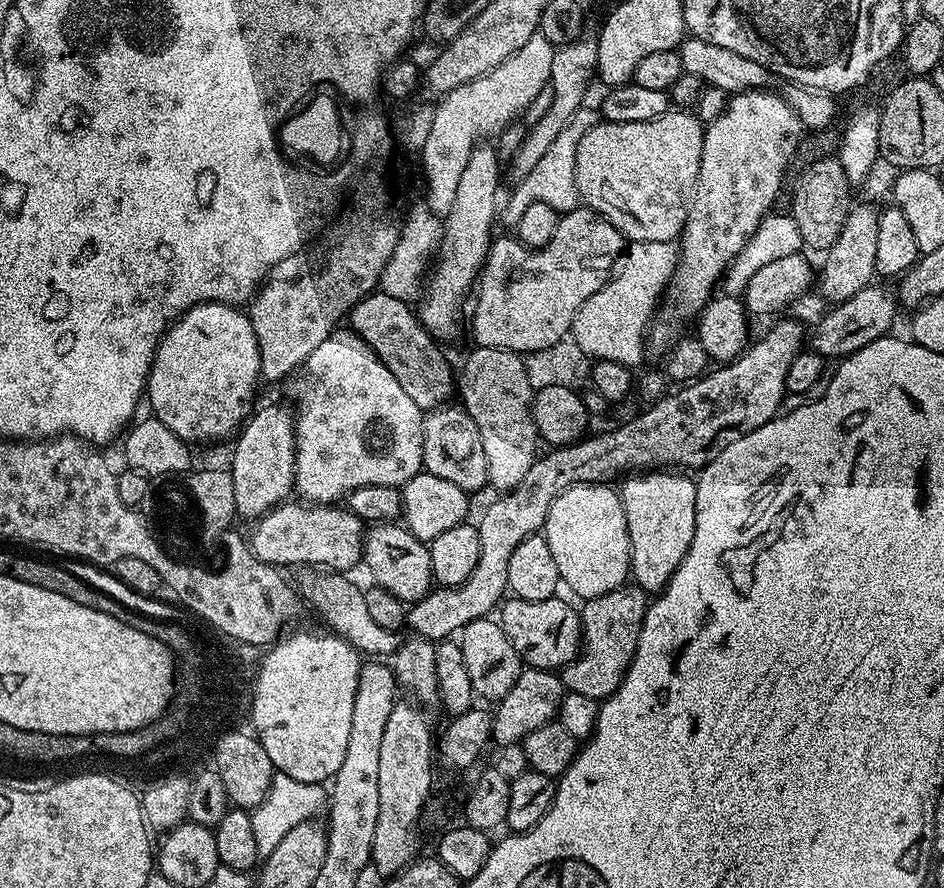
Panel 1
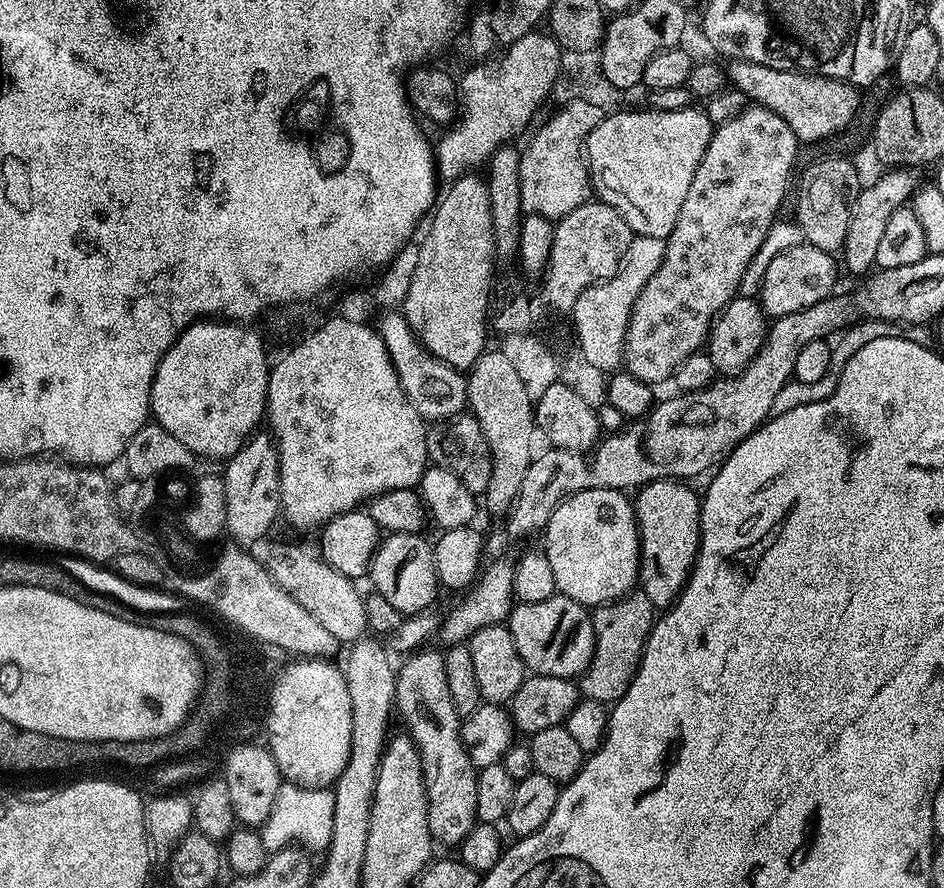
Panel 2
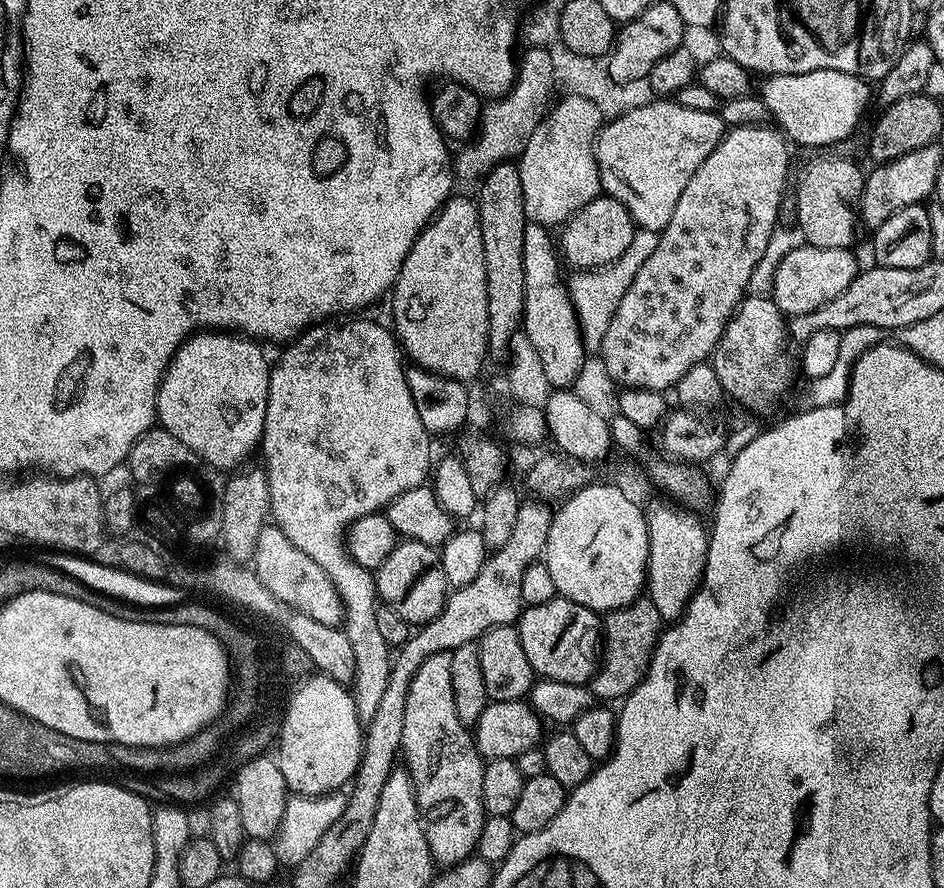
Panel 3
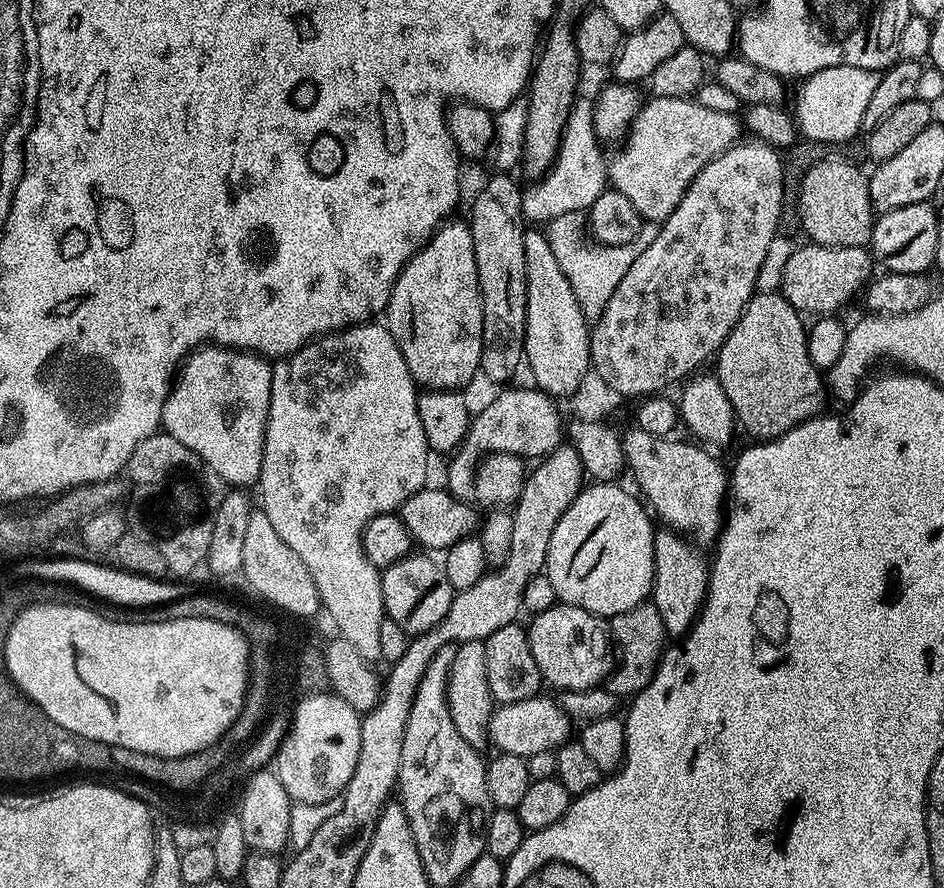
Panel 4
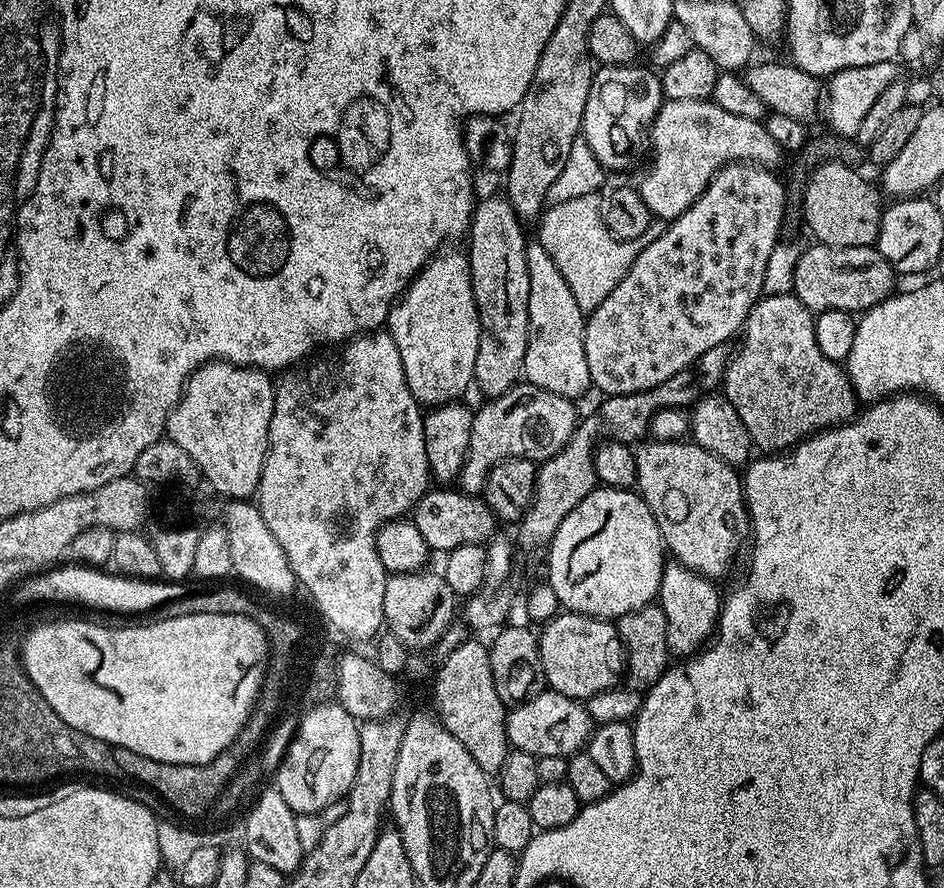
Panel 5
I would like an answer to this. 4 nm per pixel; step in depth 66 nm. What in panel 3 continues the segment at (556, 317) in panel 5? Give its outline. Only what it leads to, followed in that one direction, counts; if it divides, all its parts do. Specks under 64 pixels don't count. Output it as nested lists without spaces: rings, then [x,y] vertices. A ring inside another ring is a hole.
[[[527,223],[525,233],[522,235],[522,278],[524,279],[524,319],[522,331],[528,336],[530,346],[538,352],[538,358],[542,362],[542,370],[548,379],[549,385],[556,390],[568,390],[575,385],[579,372],[583,368],[586,359],[584,339],[578,326],[576,311],[572,305],[572,299],[568,293],[565,277],[560,277],[562,260],[558,255],[558,244],[553,234],[547,227],[540,224]]]

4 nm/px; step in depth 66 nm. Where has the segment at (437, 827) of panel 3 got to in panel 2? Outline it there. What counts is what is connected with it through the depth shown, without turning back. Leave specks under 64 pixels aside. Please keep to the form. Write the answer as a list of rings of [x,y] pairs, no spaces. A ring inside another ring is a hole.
[[[417,650],[407,657],[403,665],[399,665],[396,674],[396,702],[394,705],[398,716],[404,719],[407,735],[412,737],[420,752],[420,761],[424,771],[424,785],[428,791],[428,825],[432,831],[433,841],[458,846],[470,834],[470,830],[477,824],[476,802],[478,790],[476,789],[477,769],[470,762],[464,744],[460,740],[460,725],[462,717],[456,712],[454,698],[450,694],[448,671],[444,662],[445,653],[424,652]]]

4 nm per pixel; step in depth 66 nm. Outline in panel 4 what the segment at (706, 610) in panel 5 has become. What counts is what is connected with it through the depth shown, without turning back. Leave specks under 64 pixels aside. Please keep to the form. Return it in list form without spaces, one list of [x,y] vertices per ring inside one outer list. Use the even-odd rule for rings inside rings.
[[[675,530],[657,531],[654,538],[654,582],[650,602],[662,614],[665,633],[683,638],[692,630],[692,623],[700,616],[700,607],[708,593],[709,561],[699,547]]]

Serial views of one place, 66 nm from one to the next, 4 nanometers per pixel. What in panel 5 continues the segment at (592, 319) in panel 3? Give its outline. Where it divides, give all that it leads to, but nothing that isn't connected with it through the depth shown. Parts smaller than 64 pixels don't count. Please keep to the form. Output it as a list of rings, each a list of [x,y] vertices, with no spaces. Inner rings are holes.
[[[588,193],[584,197],[553,203],[538,220],[538,225],[540,224],[538,242],[544,247],[546,254],[550,254],[550,258],[554,258],[554,266],[558,266],[558,270],[562,270],[562,278],[566,278],[566,286],[570,286],[570,294],[574,294],[574,302],[578,302],[578,306],[585,314],[602,306],[602,298],[606,298],[606,294],[610,294],[610,290],[614,290],[614,286],[618,286],[618,282],[622,282],[622,278],[630,270],[634,258],[638,258],[638,254],[642,254],[642,250],[646,250],[646,246],[650,246],[650,242],[654,242],[654,238],[662,238],[662,234],[669,225],[669,221],[656,218],[653,219],[650,226],[646,226],[646,234],[642,234],[638,239],[619,240],[614,238],[614,234],[610,234],[610,230],[602,223],[601,208],[601,197],[597,193]]]

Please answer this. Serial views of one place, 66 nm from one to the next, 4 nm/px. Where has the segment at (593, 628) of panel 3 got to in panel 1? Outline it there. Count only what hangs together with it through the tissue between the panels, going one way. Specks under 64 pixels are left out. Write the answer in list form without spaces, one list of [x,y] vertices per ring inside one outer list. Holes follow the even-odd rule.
[[[508,598],[499,605],[498,622],[518,650],[521,661],[530,668],[559,670],[580,650],[580,613],[561,598],[551,600],[518,600]]]

